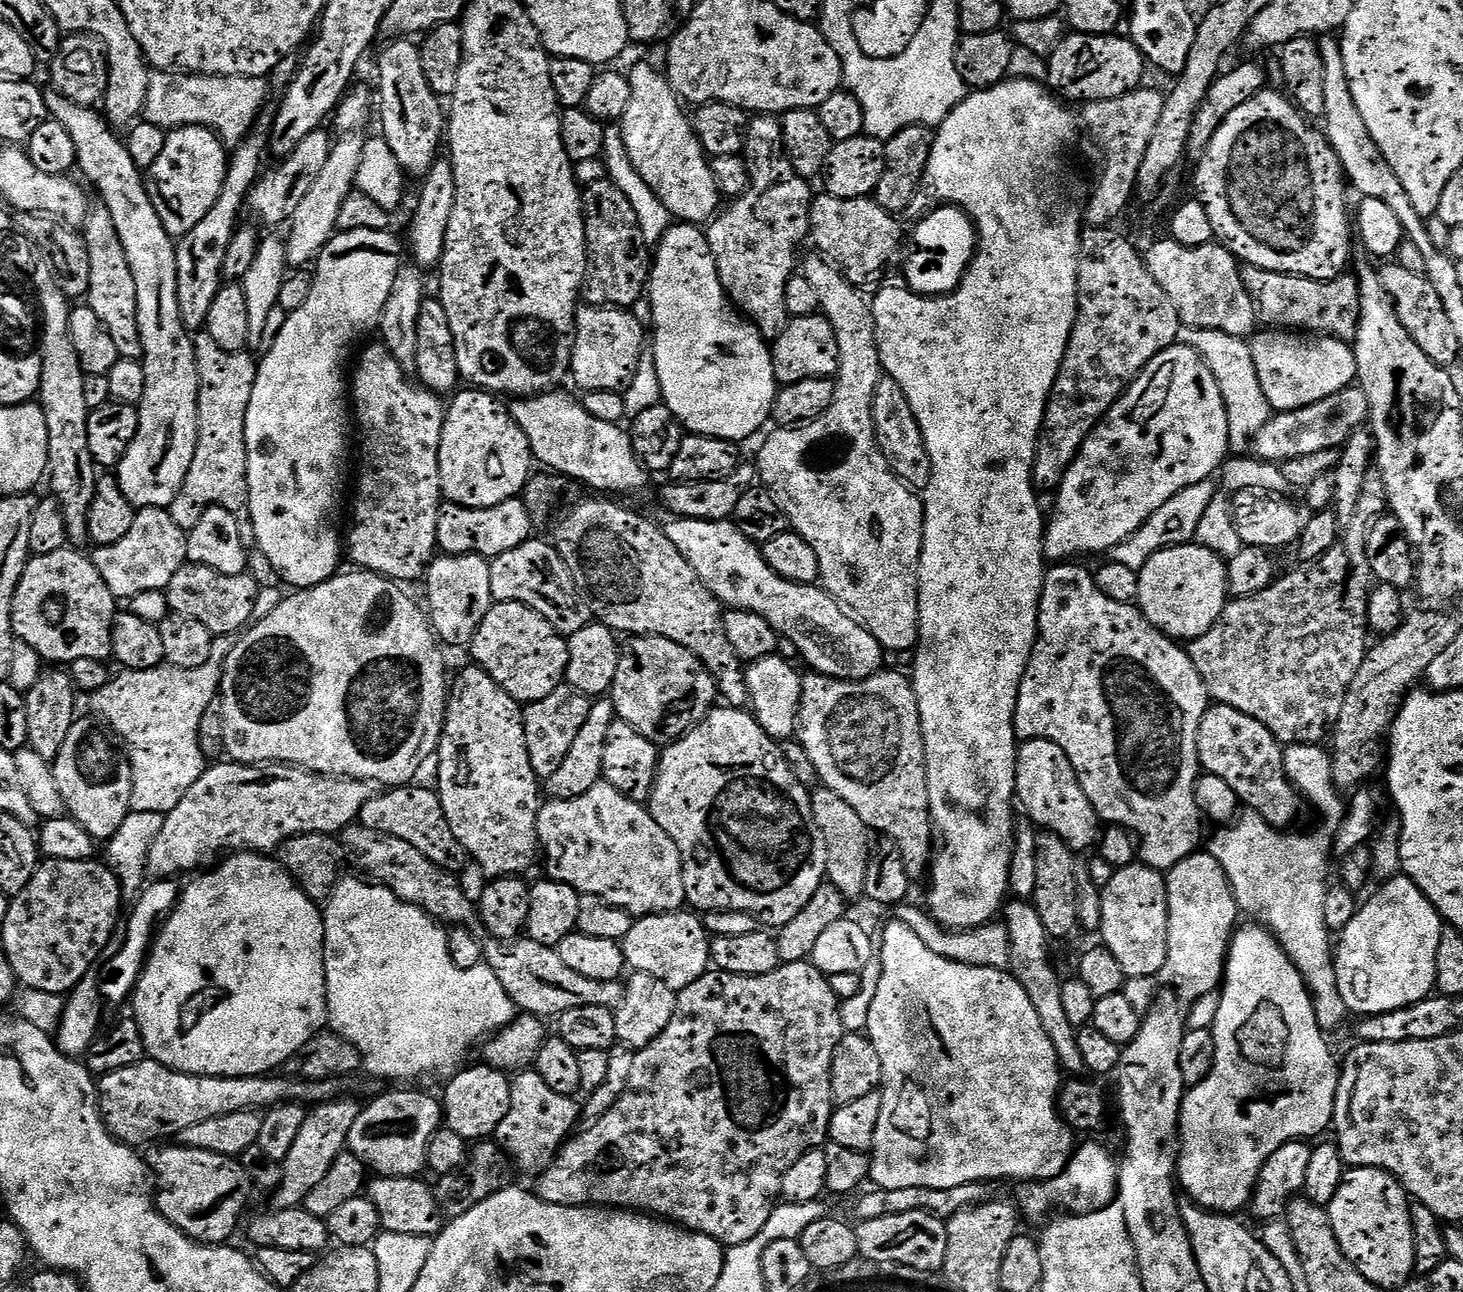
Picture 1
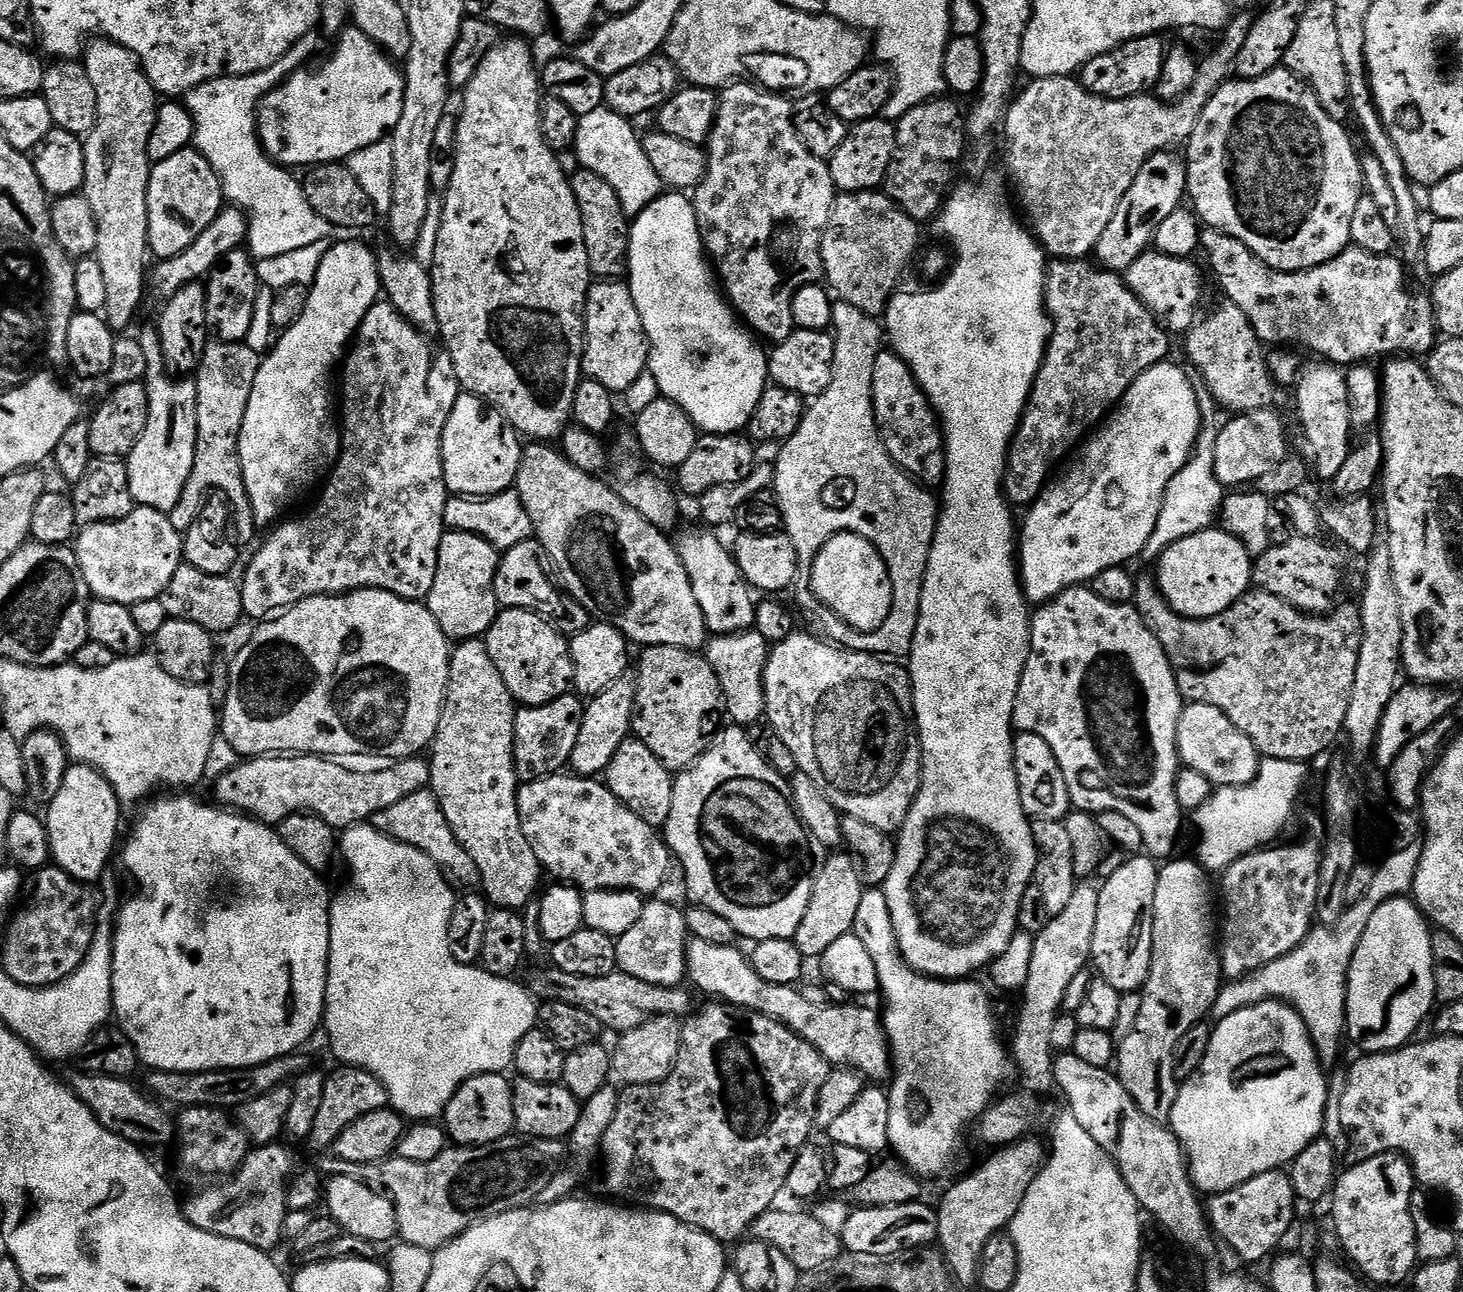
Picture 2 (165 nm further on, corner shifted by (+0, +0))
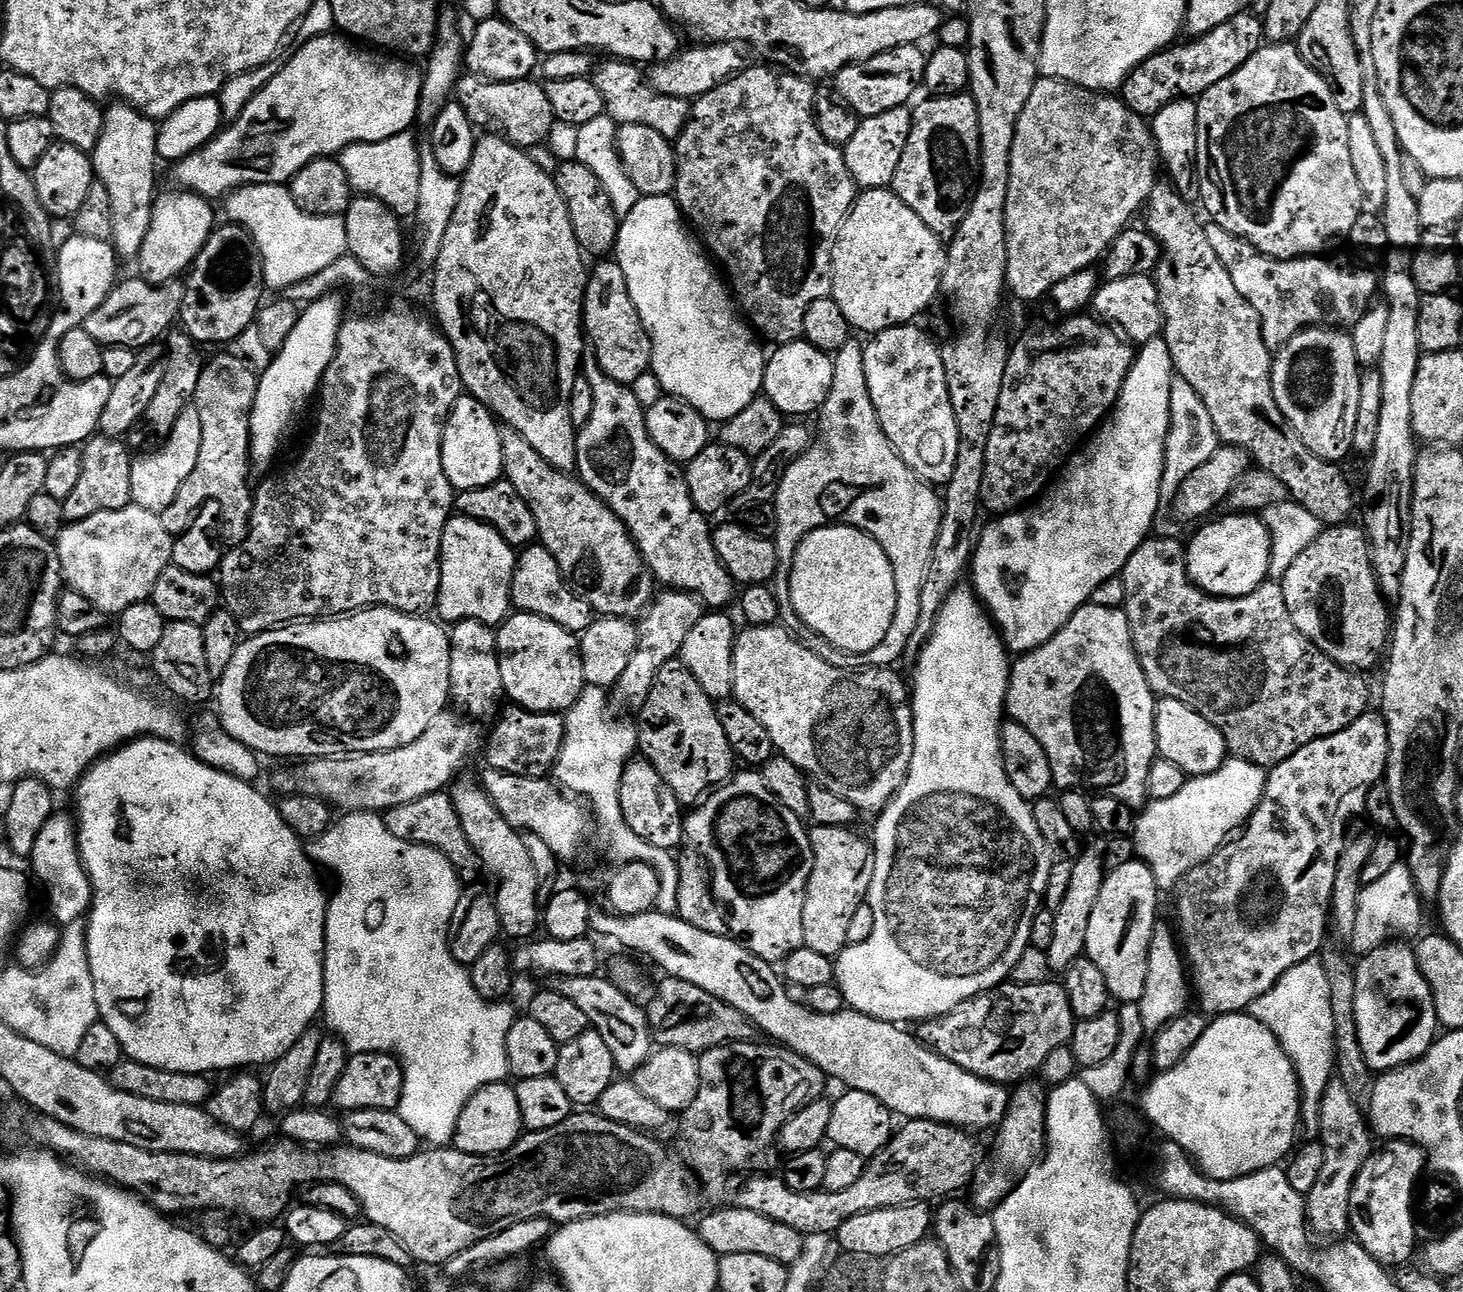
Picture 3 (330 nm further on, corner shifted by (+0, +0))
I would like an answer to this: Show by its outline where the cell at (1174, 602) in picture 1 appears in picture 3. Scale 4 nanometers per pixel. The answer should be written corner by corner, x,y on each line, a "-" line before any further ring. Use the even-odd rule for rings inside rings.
1227,514
1208,524
1186,544
1186,575
1210,596
1238,598
1268,580
1270,534
1256,514

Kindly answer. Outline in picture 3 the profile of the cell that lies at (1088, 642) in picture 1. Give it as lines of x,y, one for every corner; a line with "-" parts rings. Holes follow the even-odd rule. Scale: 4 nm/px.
1094,603
1083,604
1042,646
1038,646
1033,652
1026,652
1015,657
1008,674
1008,702
1006,705
1006,716
1011,723
1026,726
1038,742
1042,742
1042,750
1046,750
1046,758
1050,758
1050,770
1052,771
1052,783
1060,790
1089,790
1093,788
1093,793
1113,796
1118,798
1126,807
1133,810
1140,810
1145,807
1148,800
1148,779
1150,778
1150,766
1158,759
1156,751
1156,702
1157,695
1152,691
1152,687
1146,682
1146,674
1138,662
1138,654
1132,645
1132,635
1130,634
1130,622
1126,618
1123,608
1111,608
1110,606
1098,606

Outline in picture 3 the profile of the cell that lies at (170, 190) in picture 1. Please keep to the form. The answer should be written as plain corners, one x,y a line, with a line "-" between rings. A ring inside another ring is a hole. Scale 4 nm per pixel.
191,190
161,191
152,206
152,221
146,234
146,242
142,242
142,250
138,257
140,264
139,279
151,284
165,284
170,280
183,277
191,269
192,261
198,258
202,246
210,238
213,228
217,227
218,219
212,213
213,205
205,197

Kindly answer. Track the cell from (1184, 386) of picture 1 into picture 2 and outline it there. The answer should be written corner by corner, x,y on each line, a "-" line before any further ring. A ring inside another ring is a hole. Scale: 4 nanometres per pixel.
1172,363
1156,364
1138,377
1130,386
1128,395
1120,399
1114,411
1107,417
1103,427
1095,434
1089,435
1079,445
1078,451
1071,457
1071,460
1073,459
1072,465
1064,473
1061,471
1041,492
1036,503
1027,509
1028,517
1025,518
1024,524
1022,520
1022,527
1018,532
1018,571
1024,595
1029,605
1047,604
1049,600
1055,600
1056,596
1062,594
1067,588
1087,585
1098,574
1102,574
1102,570
1110,570
1110,566
1127,565
1129,563
1127,560
1132,560
1135,556
1139,557
1143,553
1146,542
1150,542
1150,534
1154,534
1154,526
1158,522
1158,514
1164,501
1164,491
1167,490
1168,483
1172,481
1174,474
1178,474
1178,470
1182,470
1182,466
1186,466
1186,462
1192,457
1192,449
1196,447
1196,440
1200,437
1202,427
1200,403
1187,371

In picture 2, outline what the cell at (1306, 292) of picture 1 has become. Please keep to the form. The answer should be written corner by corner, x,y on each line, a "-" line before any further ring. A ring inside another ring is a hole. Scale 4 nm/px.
1205,227
1200,234
1200,246
1199,251
1201,253
1205,252
1208,255
1208,264
1212,267
1212,272
1216,275
1216,280
1220,283
1220,288
1225,292
1227,303
1233,304
1234,306
1238,306
1238,310
1242,310
1242,314
1246,314
1246,318
1250,318
1250,326
1254,326
1254,330
1258,334
1258,338
1265,345
1268,346
1292,346
1288,344
1301,344
1304,348
1309,348
1312,352
1317,352
1317,357
1323,358
1325,361
1331,362
1337,366
1351,366
1353,364
1361,363
1365,358
1372,358
1368,356
1384,356
1383,358
1391,357
1393,354
1420,354
1416,352
1421,352
1421,354
1427,354
1432,351
1433,348
1436,347
1438,343
1438,329
1436,327
1436,315
1434,314
1434,306
1432,305
1431,295
1424,294
1424,296
1412,296
1412,292
1408,289
1408,276
1404,273
1404,268
1399,264
1398,261
1395,260
1395,255
1389,254
1387,256
1379,256
1378,254
1370,254
1366,250
1362,250
1361,248
1357,248
1355,246
1349,246
1344,249
1343,252
1340,253
1339,256
1335,256
1330,262
1326,262
1322,266
1318,266
1317,268
1307,268
1305,272
1279,272
1278,270
1274,270
1273,268
1268,267
1268,265
1262,263
1255,254
1242,242
1238,242
1238,238
1234,238
1230,234
1226,234
1225,232
1218,232
1214,228

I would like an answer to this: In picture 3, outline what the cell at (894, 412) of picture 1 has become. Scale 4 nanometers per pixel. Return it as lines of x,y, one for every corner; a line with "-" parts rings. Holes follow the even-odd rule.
916,327
887,328
885,332
875,333
869,339
872,341
864,344
866,386
870,386
870,402
874,402
878,422
902,462
906,462
906,466
910,466
920,479
933,486
944,486
954,474
954,462
958,462
958,418
954,418
954,406
950,406
941,345
935,344
922,329

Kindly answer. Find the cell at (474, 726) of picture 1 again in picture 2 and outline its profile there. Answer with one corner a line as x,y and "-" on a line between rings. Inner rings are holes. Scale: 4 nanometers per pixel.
480,638
459,641
450,652
450,659
448,661
448,692
444,695
444,709
438,722
436,738
430,745
430,753
432,752
432,756
430,755
430,763
432,765
430,791
438,798
438,802
442,806
442,814
446,814
446,822
450,822
450,830
454,830
458,842
462,842
462,846
470,854
470,858
474,858
479,883
481,885
484,883
483,895
496,908
523,910
537,895
536,887
540,884
542,869
538,858
534,854
534,850
530,846
530,842
526,838
526,834
522,830
520,815
518,814
518,798
516,797
518,777
516,775
516,763
514,762
514,722
516,721
517,707
517,701
513,700
506,682
502,682
502,674
498,674
498,666
494,666
494,658
490,658
487,643

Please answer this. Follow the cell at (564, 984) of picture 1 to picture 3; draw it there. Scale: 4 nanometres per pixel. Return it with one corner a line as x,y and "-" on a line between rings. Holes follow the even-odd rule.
664,978
660,985
656,984
646,1011
653,1041
666,1048
681,1048
699,1054
723,1044
752,1042
758,1036
756,1025
749,1022
746,1014
685,980

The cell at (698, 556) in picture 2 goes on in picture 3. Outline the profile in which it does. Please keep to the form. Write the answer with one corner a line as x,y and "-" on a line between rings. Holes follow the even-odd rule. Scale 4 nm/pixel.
591,354
583,357
582,375
594,390
594,410
590,413
590,422
586,422
586,426
579,428
576,433
576,472
579,479
610,510
614,510
616,517
627,526
632,541
644,555
644,564
652,572
657,585
694,594
709,609
727,609
727,604
731,600
733,603
737,595
738,585
726,566
722,566
718,550
714,550
713,529
708,528
709,517
694,506
681,465
674,463
669,456
662,454
662,450
658,450
658,446
654,446
646,430
646,409
638,402
638,398
634,398
629,385
610,379

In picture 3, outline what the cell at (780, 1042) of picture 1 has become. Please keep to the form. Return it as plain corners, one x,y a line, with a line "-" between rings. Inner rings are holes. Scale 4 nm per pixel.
745,1042
723,1044
699,1053
700,1089
694,1102
682,1113
680,1120
679,1155
685,1164
701,1178
724,1176
727,1172
747,1173
752,1163
777,1143
782,1126
795,1112
805,1108
811,1100
825,1095
826,1077
818,1066
814,1066
797,1052
772,1042

